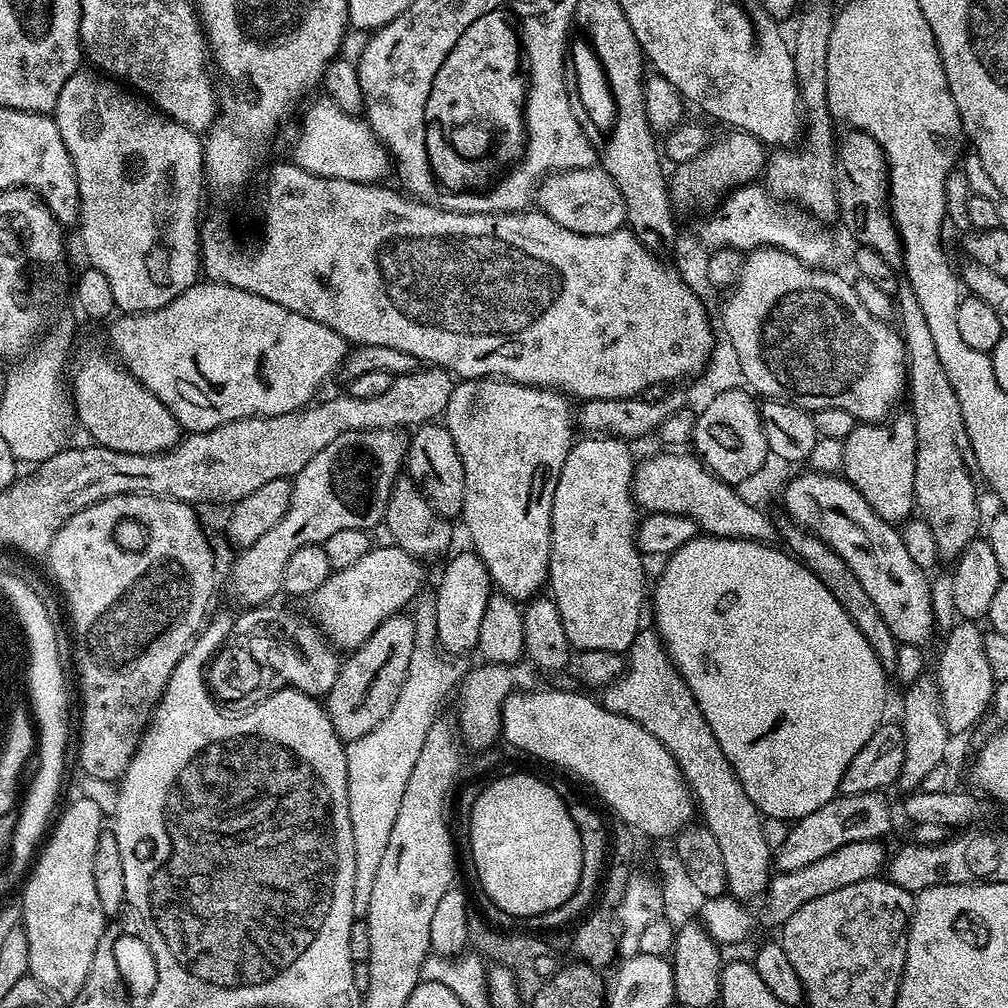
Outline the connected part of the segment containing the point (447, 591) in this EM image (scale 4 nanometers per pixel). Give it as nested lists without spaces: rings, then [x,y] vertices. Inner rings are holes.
[[[475,551],[460,552],[444,568],[444,577],[436,588],[434,603],[437,614],[437,645],[453,657],[463,657],[476,648],[478,630],[482,627],[482,614],[486,602],[494,594],[494,585],[488,571]]]

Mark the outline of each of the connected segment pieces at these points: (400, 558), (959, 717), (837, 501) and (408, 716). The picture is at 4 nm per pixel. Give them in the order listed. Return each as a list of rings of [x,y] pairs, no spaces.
[[[373,546],[354,566],[335,569],[326,582],[306,598],[311,623],[324,633],[333,648],[354,650],[362,646],[386,618],[401,615],[407,609],[404,607],[417,599],[416,594],[424,584],[425,565],[415,556],[406,554],[406,550],[387,547]]]
[[[957,622],[947,629],[944,640],[944,653],[940,656],[940,708],[944,712],[944,721],[949,733],[964,732],[972,728],[992,707],[992,696],[996,693],[996,675],[990,670],[990,661],[986,658],[984,649],[984,632],[981,625],[976,622]]]
[[[804,470],[801,476],[793,475],[788,481],[782,491],[783,498],[785,510],[796,519],[793,521],[824,540],[862,582],[894,638],[900,644],[928,646],[932,632],[937,631],[930,602],[929,573],[910,559],[900,532],[870,510],[870,502],[858,494],[855,486],[840,474],[827,476]]]
[[[406,672],[408,684],[402,683],[404,696],[398,696],[400,704],[394,702],[393,709],[386,714],[382,722],[368,734],[363,734],[356,741],[346,744],[346,778],[348,779],[348,805],[350,806],[350,830],[354,830],[354,914],[358,918],[368,915],[370,897],[374,891],[374,881],[382,863],[386,845],[390,843],[390,829],[398,818],[398,809],[402,807],[402,794],[406,791],[406,781],[414,771],[414,762],[418,762],[418,754],[422,754],[422,742],[426,742],[426,730],[436,720],[441,711],[440,703],[453,695],[451,688],[416,688],[412,680],[416,680],[416,672]]]

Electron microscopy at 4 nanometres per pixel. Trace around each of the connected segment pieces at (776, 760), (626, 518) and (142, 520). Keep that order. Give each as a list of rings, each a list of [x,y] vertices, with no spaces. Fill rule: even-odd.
[[[697,535],[696,539],[686,542],[686,546],[663,561],[664,569],[656,580],[656,589],[650,592],[650,616],[652,612],[661,644],[668,651],[674,667],[680,671],[682,679],[688,683],[706,722],[710,722],[710,730],[714,730],[714,738],[718,738],[722,754],[726,754],[732,769],[738,774],[742,790],[750,794],[750,802],[754,802],[754,806],[765,817],[773,816],[785,822],[795,822],[806,818],[806,814],[814,814],[818,806],[826,806],[826,802],[838,795],[846,766],[854,762],[854,754],[858,754],[858,750],[870,742],[885,719],[884,703],[888,700],[889,677],[875,656],[870,642],[863,637],[862,631],[843,609],[841,602],[796,556],[774,545],[763,540],[731,540],[721,536]]]
[[[588,436],[580,438],[573,443],[568,451],[566,462],[562,466],[562,474],[558,478],[558,486],[554,490],[552,503],[552,549],[548,563],[548,584],[550,595],[558,606],[558,614],[562,614],[562,627],[566,630],[566,638],[572,643],[573,649],[585,652],[586,650],[610,650],[611,652],[627,653],[632,647],[634,638],[641,630],[640,615],[646,612],[646,588],[644,592],[644,563],[645,557],[636,546],[636,530],[638,527],[637,505],[632,499],[632,474],[634,459],[627,443],[617,440],[615,436]]]
[[[143,494],[111,496],[78,510],[78,514],[71,516],[62,526],[62,530],[54,534],[54,542],[50,542],[48,547],[46,563],[52,571],[53,578],[56,579],[57,586],[60,587],[61,594],[64,595],[65,602],[68,603],[68,616],[72,619],[74,658],[77,660],[76,668],[80,671],[80,696],[84,699],[84,709],[80,712],[80,768],[86,775],[93,776],[96,780],[116,782],[123,777],[134,758],[136,747],[140,745],[140,739],[144,736],[148,721],[156,711],[156,705],[164,696],[164,687],[170,674],[174,674],[174,666],[178,666],[178,662],[187,654],[188,648],[196,639],[200,629],[204,627],[206,617],[209,615],[208,607],[211,606],[212,595],[216,592],[216,560],[212,557],[212,548],[208,545],[203,530],[200,529],[200,520],[196,517],[196,512],[197,509],[193,505],[185,504],[183,500],[172,500],[168,496],[143,496]],[[92,622],[128,622],[128,638],[160,638],[156,642],[160,646],[152,646],[144,654],[144,658],[138,660],[136,664],[92,664],[92,660],[88,658],[88,652],[84,652],[82,648],[84,640],[92,638],[88,632],[88,626]]]

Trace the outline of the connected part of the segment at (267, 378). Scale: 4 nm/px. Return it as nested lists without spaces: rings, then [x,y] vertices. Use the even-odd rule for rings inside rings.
[[[207,278],[191,284],[165,308],[120,314],[111,324],[108,340],[119,363],[135,380],[140,380],[142,386],[146,386],[146,390],[170,410],[170,414],[174,414],[181,429],[188,434],[214,430],[226,426],[226,422],[247,416],[281,416],[299,412],[339,368],[341,371],[350,351],[348,341],[342,338],[342,334],[330,330],[330,326],[294,314],[286,310],[286,306],[270,302],[270,298]]]

